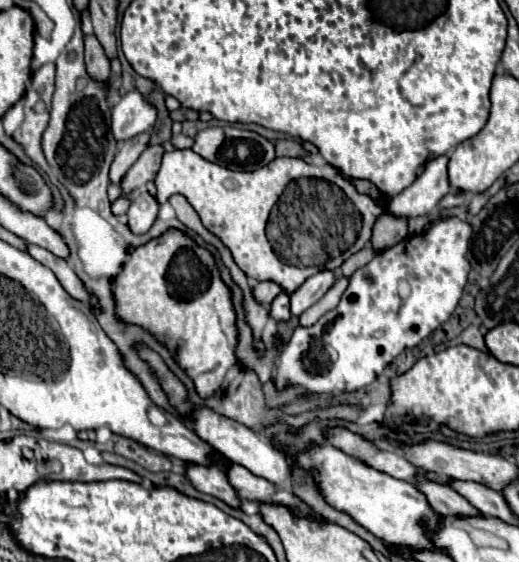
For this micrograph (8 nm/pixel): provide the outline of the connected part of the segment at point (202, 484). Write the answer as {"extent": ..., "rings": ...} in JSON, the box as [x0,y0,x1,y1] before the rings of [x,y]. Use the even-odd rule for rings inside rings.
{"extent":[186,461,240,507],"rings":[[[222,461],[220,465],[210,465],[210,467],[188,465],[186,475],[198,491],[216,497],[216,499],[228,503],[230,507],[238,507],[240,499],[238,499],[236,491],[230,487],[228,479],[224,477],[226,465],[228,465],[228,461]]]}

